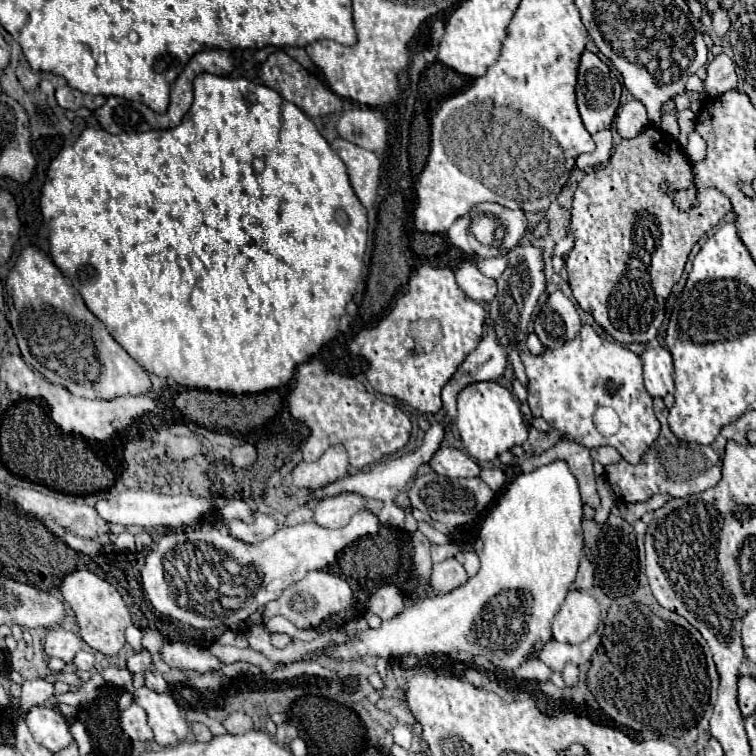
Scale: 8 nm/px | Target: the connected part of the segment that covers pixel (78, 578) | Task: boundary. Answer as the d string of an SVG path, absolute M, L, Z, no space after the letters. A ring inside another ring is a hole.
M75 570L67 574L59 586L63 600L75 612L81 638L97 652L105 656L117 656L125 646L125 628L131 626L131 612L125 606L121 594L97 574L89 570Z

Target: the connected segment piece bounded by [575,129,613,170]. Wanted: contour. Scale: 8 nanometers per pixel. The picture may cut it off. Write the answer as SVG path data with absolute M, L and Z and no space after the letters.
M610 129L601 130L601 132L597 132L595 136L593 136L593 140L595 140L595 152L591 152L591 154L581 154L579 158L577 158L577 168L589 168L589 166L597 166L597 164L601 164L601 162L605 162L605 160L609 160L609 156L612 154L613 148L613 139L612 133Z

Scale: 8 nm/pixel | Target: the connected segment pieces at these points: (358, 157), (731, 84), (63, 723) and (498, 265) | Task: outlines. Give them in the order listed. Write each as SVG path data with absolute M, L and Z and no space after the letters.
M337 138L331 146L345 162L351 186L357 198L361 200L361 204L367 210L373 208L377 198L377 186L379 186L379 170L381 170L379 158L371 150L365 150L343 138Z
M719 54L707 64L705 88L711 96L721 96L727 90L737 88L737 74L735 74L735 66L729 56Z
M33 706L25 714L25 722L27 722L33 738L39 744L47 746L51 752L57 752L73 742L73 736L69 734L67 720L55 708Z
M501 254L501 256L497 256L497 258L489 258L489 260L481 260L481 262L479 262L479 270L481 270L485 276L495 278L495 280L505 272L507 266L509 266L509 258L507 258L505 254Z

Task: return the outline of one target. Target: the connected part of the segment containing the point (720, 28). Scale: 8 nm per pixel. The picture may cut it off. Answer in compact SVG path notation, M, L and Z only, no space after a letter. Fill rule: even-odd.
M717 10L713 14L713 32L717 36L725 36L727 30L729 30L729 18L727 18L727 14L723 10Z

